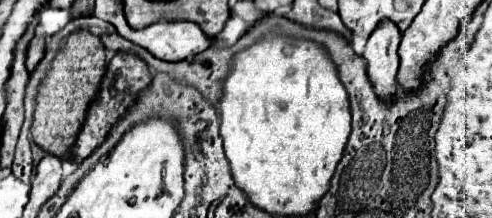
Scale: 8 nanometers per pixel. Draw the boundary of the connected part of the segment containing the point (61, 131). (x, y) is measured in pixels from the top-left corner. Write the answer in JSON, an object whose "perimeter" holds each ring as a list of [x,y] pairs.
{"perimeter":[[[76,30],[62,42],[36,94],[32,138],[40,148],[58,158],[68,158],[68,148],[74,144],[78,136],[88,104],[98,94],[98,84],[104,76],[104,68],[106,48],[100,36],[92,34],[90,30]]]}

